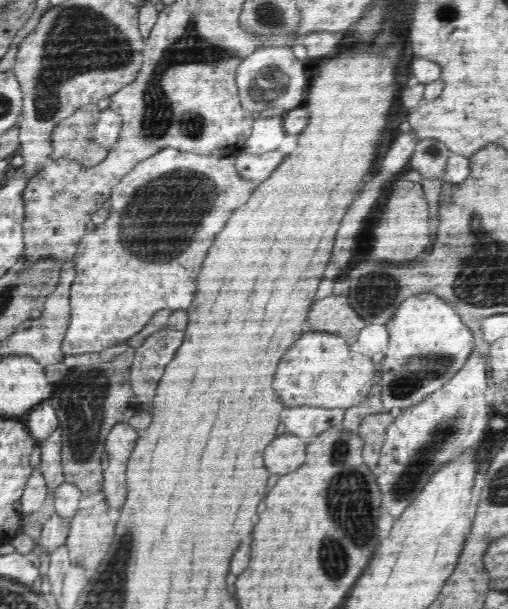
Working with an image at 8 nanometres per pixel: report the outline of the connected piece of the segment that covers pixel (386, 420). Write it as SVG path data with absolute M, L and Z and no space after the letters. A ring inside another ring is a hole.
M394 412L372 413L364 417L357 434L364 446L362 450L363 461L370 469L375 470L384 444L385 432L394 422Z

